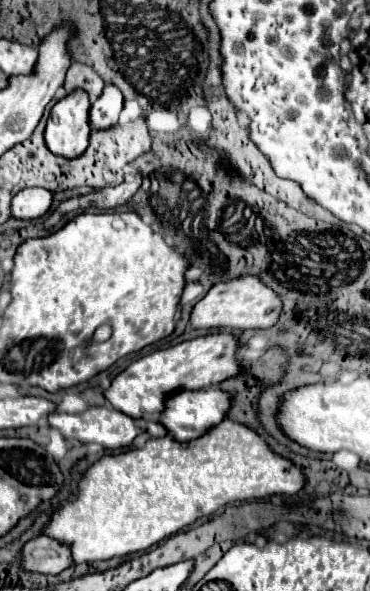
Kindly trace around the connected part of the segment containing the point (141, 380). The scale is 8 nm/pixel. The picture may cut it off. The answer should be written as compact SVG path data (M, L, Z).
M214 333L178 343L162 351L154 351L134 361L128 369L124 369L106 391L106 399L112 403L114 409L128 413L130 417L136 419L140 419L142 415L158 415L164 411L166 397L176 391L202 389L200 385L216 387L222 381L236 377L242 371L238 349L240 349L240 341L236 335Z

